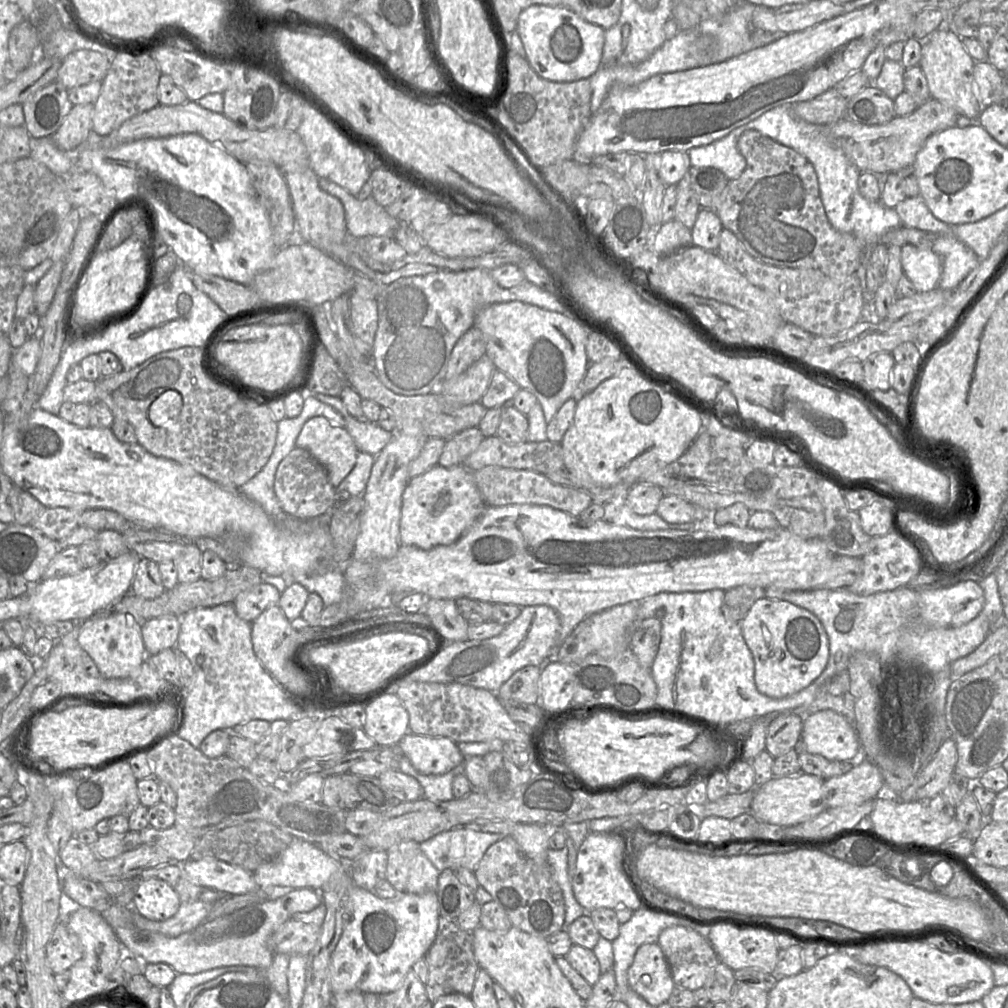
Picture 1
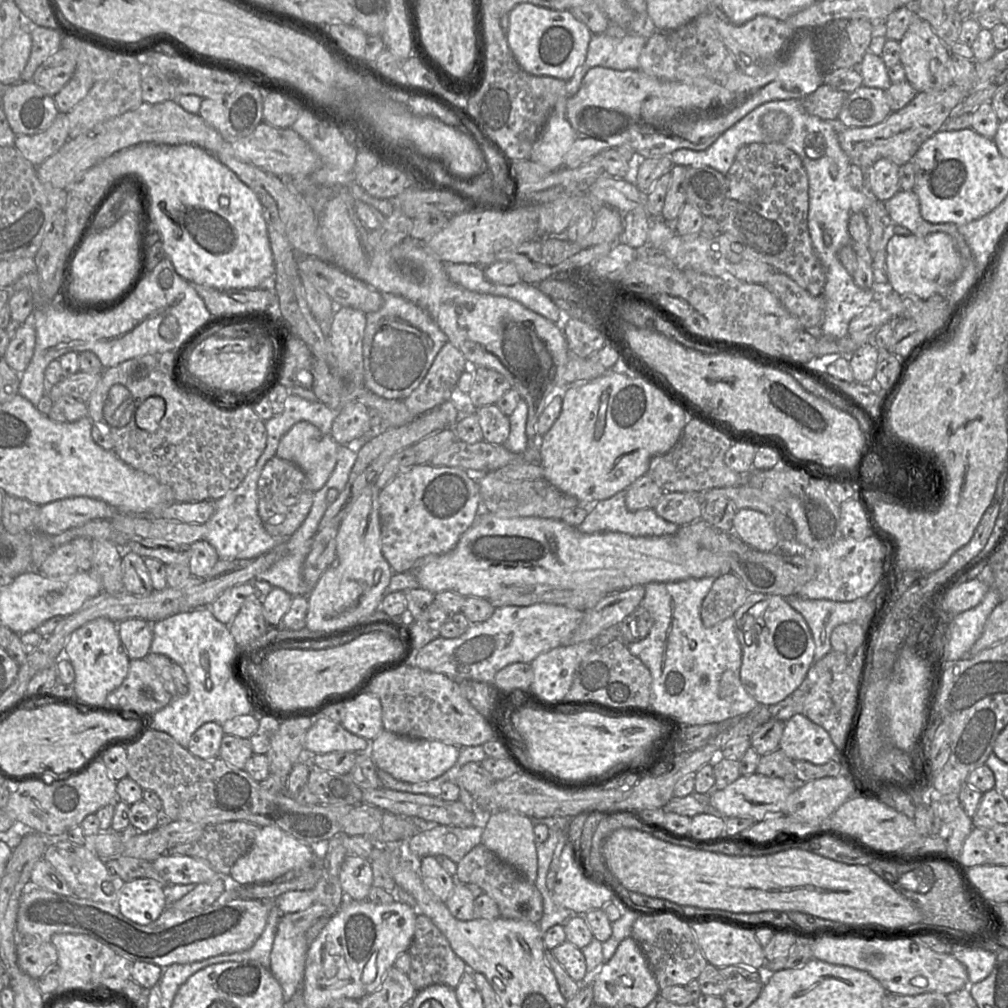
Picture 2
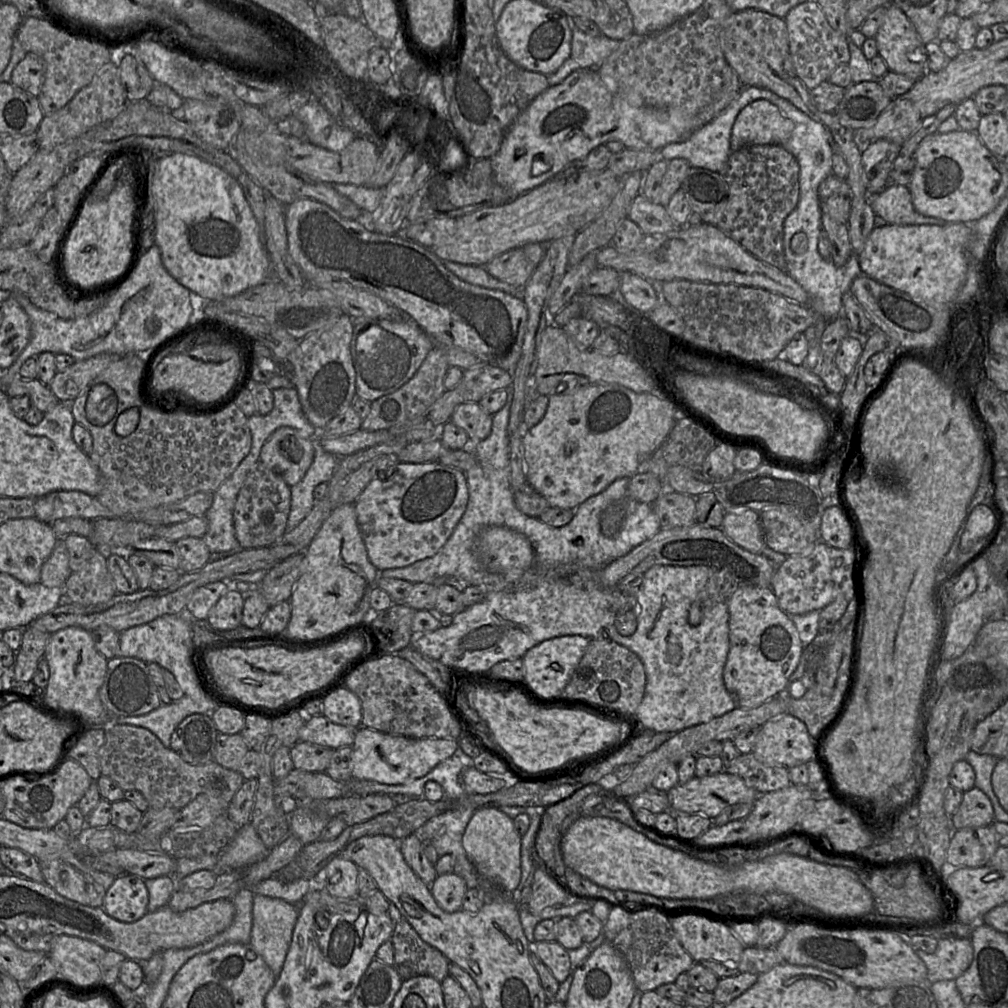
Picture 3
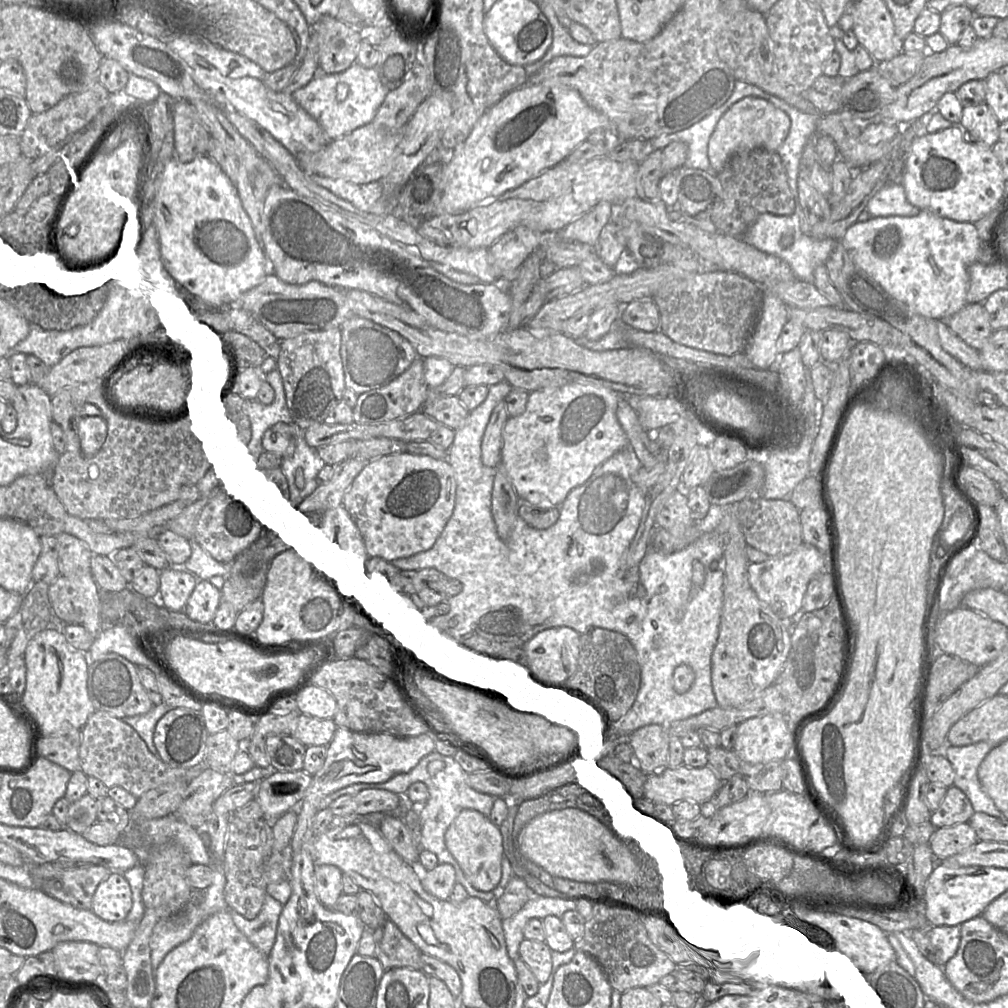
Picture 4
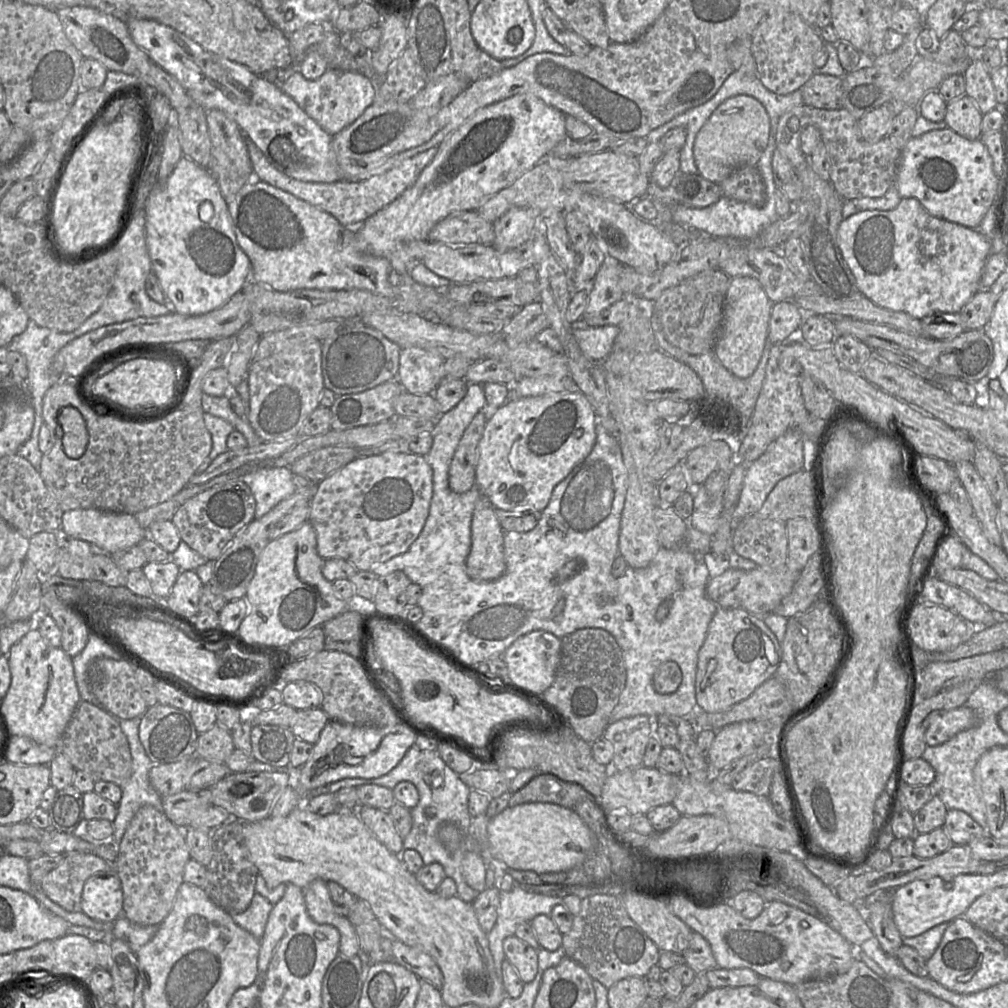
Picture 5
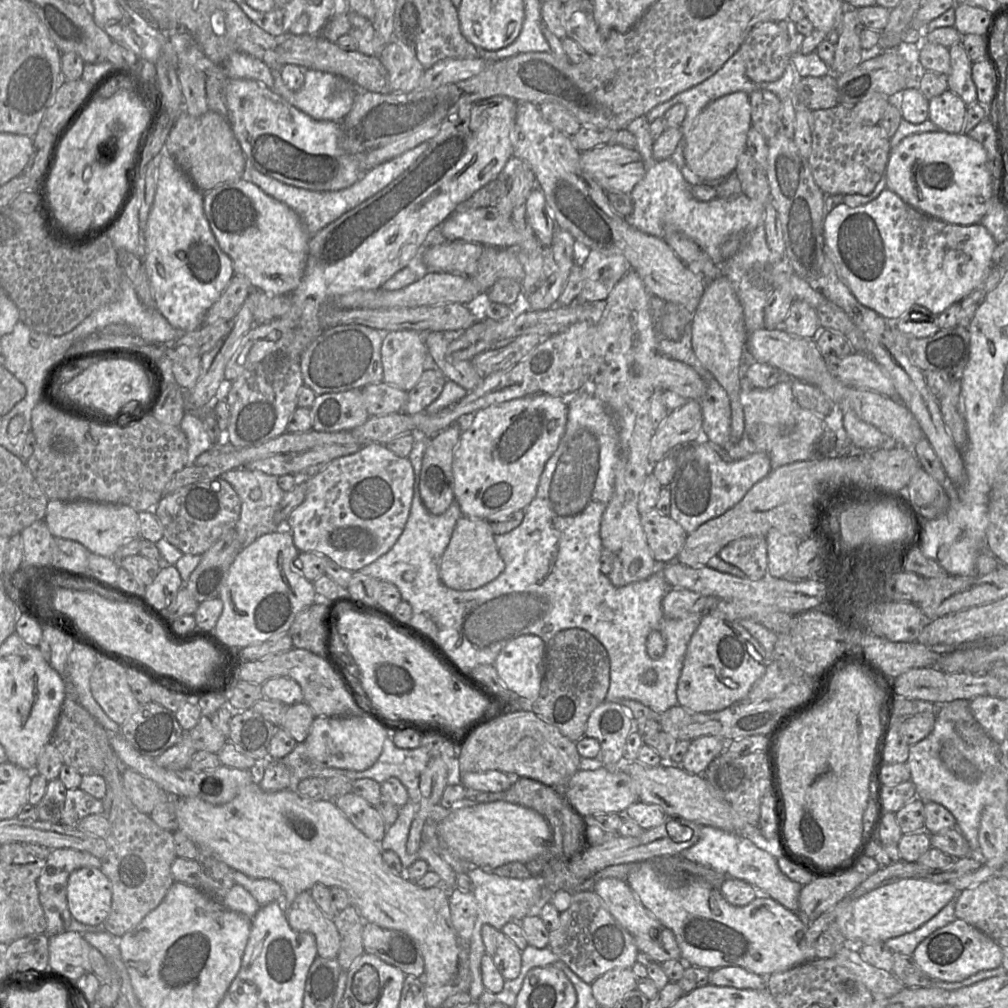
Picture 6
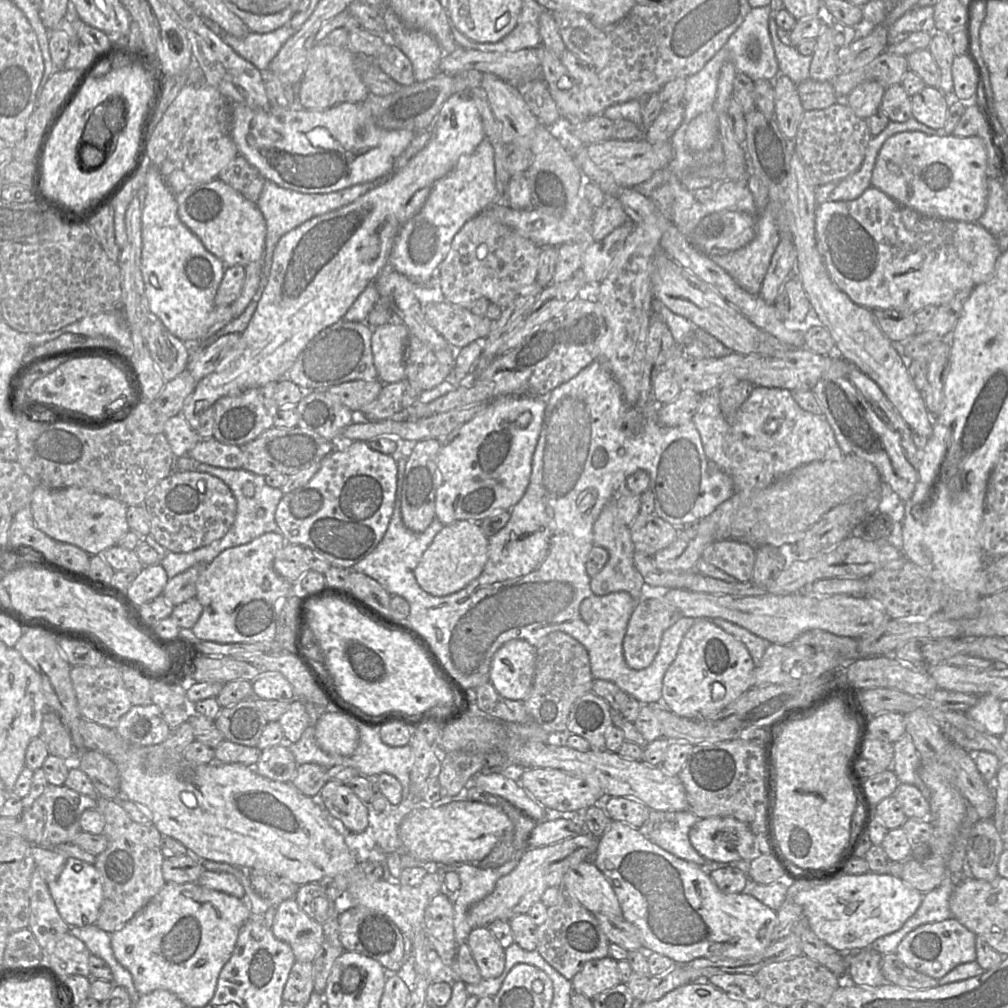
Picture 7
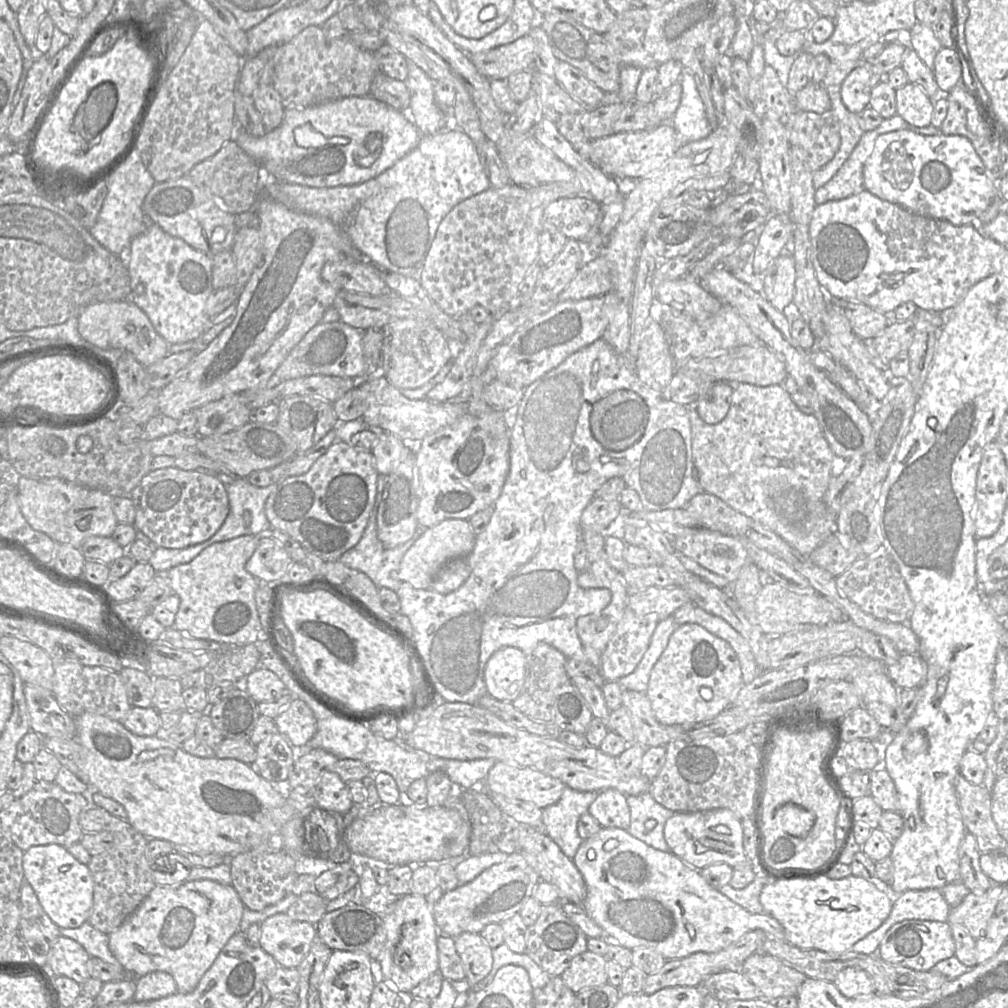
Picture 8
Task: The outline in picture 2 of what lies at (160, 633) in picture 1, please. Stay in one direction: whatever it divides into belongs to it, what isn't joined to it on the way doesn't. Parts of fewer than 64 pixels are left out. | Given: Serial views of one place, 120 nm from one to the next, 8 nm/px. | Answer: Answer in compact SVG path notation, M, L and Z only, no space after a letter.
M136 618L116 622L120 640L130 660L144 659L150 653L154 623Z

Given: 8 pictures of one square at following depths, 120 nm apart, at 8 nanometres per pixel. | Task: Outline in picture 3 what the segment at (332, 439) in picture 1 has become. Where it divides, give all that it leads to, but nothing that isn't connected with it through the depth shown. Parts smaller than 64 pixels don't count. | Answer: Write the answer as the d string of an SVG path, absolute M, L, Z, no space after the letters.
M283 426L275 430L264 443L259 462L292 487L303 479L314 454L314 438L306 438L296 429Z

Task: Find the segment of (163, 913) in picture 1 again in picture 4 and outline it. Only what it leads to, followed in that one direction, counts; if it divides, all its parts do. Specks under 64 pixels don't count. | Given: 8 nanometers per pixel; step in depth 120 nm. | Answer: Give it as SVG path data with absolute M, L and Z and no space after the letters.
M110 872L96 888L91 911L107 922L124 921L132 907L132 890L122 872Z

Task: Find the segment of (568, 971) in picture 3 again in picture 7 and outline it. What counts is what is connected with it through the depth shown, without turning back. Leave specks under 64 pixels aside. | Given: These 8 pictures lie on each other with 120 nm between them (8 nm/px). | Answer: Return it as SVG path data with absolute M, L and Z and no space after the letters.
M488 927L473 928L466 940L484 980L499 977L505 967L505 949Z

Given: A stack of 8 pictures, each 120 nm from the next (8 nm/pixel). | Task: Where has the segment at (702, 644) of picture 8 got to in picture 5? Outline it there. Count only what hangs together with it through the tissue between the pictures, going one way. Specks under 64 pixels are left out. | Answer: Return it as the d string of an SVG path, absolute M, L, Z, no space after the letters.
M717 608L698 652L695 693L699 711L725 711L747 699L761 684L775 675L781 659L781 645L762 617L764 616L753 615L742 608Z

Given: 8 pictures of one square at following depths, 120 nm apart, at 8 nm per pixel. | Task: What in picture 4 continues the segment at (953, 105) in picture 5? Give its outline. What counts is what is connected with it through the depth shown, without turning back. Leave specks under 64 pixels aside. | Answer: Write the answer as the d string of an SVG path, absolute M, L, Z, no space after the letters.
M986 103L964 107L960 125L989 147L1000 140L1000 122Z

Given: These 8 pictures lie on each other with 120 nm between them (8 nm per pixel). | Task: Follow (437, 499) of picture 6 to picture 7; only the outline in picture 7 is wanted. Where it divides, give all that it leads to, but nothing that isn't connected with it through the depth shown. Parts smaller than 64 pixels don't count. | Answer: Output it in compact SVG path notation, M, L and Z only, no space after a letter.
M441 439L417 441L401 476L398 478L395 507L398 507L404 525L413 532L423 532L435 519L436 492L442 483L437 466L437 455Z

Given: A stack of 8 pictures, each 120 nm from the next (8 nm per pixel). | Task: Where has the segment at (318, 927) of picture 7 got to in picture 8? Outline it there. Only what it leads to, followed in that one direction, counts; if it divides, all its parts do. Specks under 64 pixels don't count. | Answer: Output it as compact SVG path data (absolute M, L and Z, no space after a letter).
M286 912L278 913L260 924L259 947L271 955L279 967L297 969L316 937L315 925L295 921Z

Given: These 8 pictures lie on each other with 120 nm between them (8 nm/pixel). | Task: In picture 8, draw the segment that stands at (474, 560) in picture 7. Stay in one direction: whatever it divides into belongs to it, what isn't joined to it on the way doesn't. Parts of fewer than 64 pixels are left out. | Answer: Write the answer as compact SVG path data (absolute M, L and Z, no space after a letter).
M447 519L426 529L405 553L399 577L416 589L430 589L434 577L443 565L473 551L476 536L469 521L461 519Z

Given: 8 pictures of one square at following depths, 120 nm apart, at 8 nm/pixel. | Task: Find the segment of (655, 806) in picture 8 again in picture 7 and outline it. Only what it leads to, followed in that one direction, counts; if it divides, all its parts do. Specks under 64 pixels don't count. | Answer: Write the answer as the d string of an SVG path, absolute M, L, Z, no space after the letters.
M650 811L646 823L639 831L653 844L671 855L700 866L708 874L720 868L733 867L748 874L750 861L738 860L729 863L711 862L701 856L689 841L689 831L700 818L689 811Z

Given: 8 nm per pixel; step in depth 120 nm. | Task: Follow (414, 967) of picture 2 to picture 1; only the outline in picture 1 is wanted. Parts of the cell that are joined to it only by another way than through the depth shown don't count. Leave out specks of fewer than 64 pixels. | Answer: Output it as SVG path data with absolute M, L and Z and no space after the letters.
M440 917L435 941L422 959L425 960L428 970L423 984L430 1002L434 1003L439 997L450 993L470 997L481 968L474 955L471 934L462 931L455 921Z

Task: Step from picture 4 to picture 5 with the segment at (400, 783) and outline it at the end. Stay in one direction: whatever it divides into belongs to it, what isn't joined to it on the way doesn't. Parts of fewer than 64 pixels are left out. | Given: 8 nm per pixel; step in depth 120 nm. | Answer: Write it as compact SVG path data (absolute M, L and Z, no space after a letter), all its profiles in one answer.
M412 746L398 765L383 776L372 779L344 778L316 788L311 792L311 795L335 793L342 788L358 787L365 784L380 785L393 789L401 781L412 782L419 792L419 802L415 807L411 808L413 819L412 829L409 834L403 838L404 849L414 849L419 852L425 865L431 863L441 864L446 876L451 878L456 884L456 897L465 902L472 903L480 892L466 884L461 875L459 866L449 851L437 838L438 827L443 822L454 822L461 829L465 831L468 830L471 819L474 818L468 808L471 788L443 761L436 750L420 750L416 746Z

